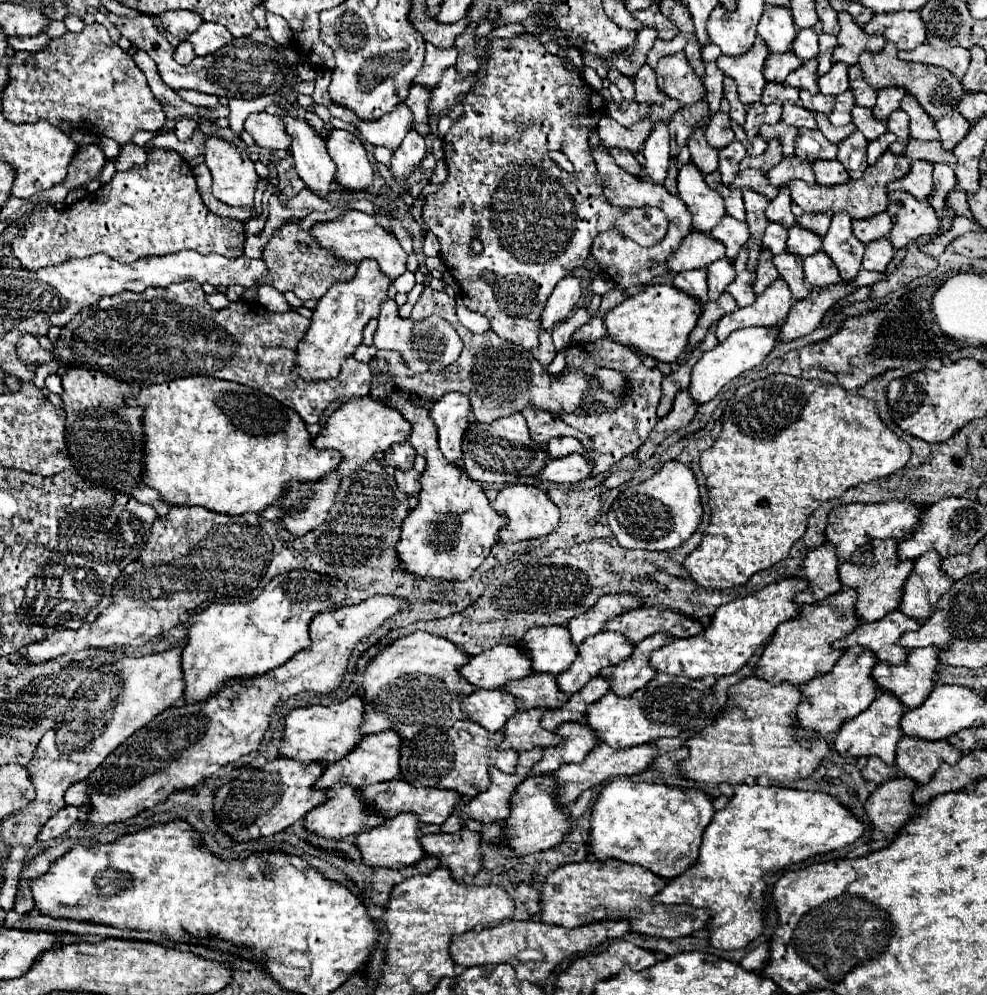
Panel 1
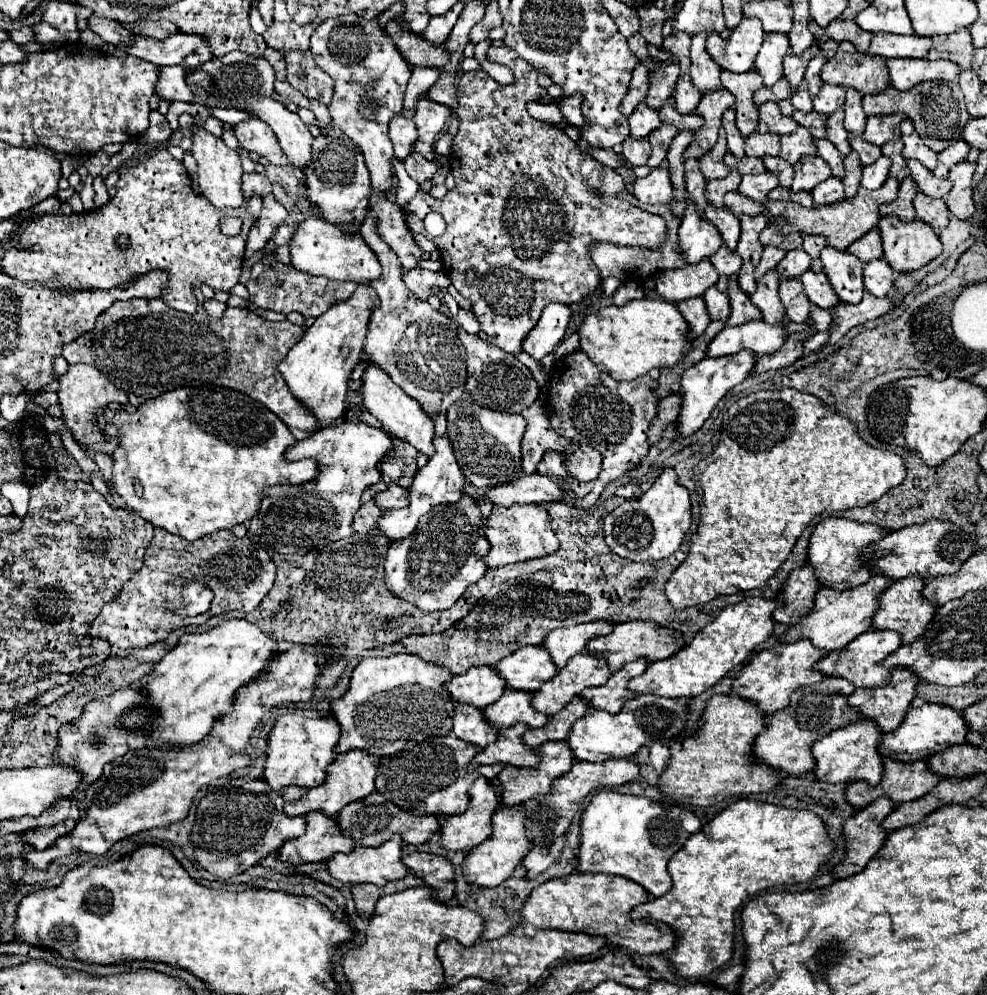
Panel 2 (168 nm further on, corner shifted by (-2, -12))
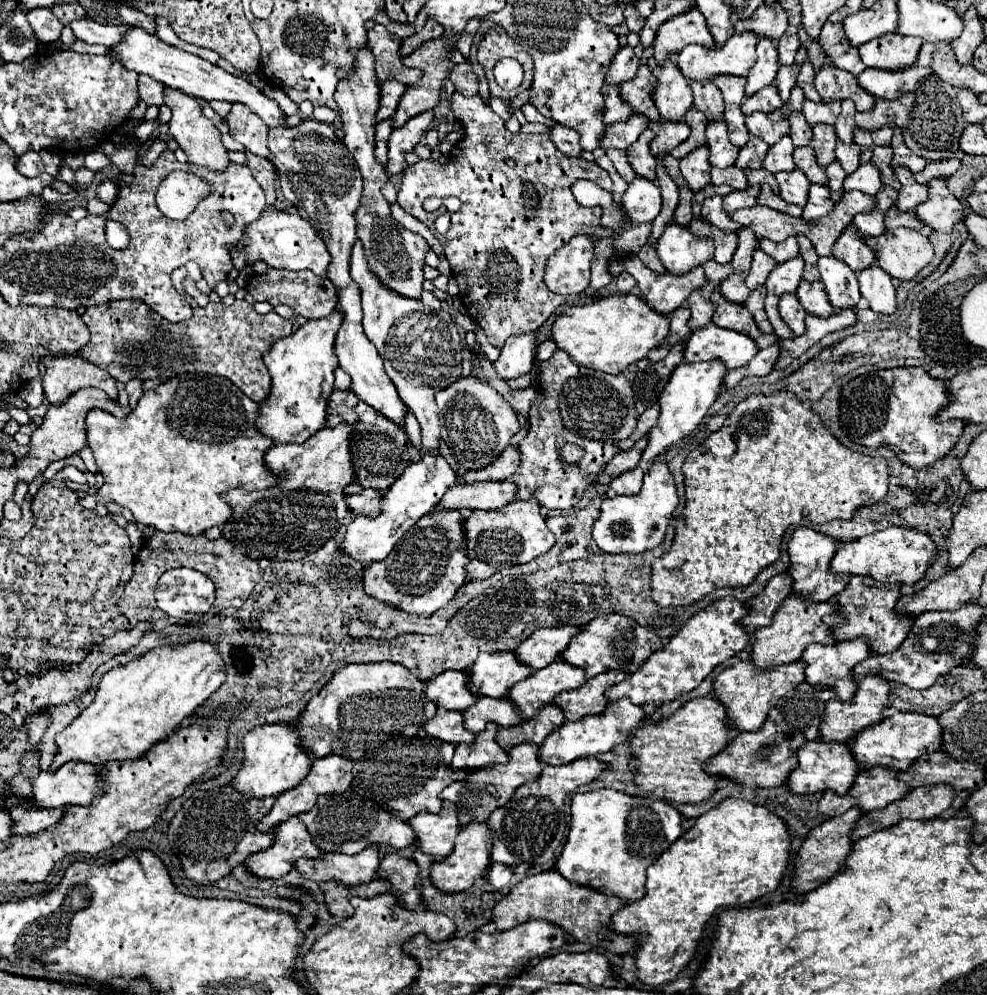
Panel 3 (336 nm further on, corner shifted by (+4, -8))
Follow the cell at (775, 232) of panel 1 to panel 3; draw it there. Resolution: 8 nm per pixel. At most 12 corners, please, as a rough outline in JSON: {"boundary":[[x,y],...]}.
{"boundary":[[756,249],[746,277],[750,291],[762,287],[776,261]]}

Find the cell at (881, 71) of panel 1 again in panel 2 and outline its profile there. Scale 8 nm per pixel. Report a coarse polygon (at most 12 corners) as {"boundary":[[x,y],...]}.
{"boundary":[[956,81],[888,85],[864,95],[870,115],[906,113],[942,151],[968,121]]}

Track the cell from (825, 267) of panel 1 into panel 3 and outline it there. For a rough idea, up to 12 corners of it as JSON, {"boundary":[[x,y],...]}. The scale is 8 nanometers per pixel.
{"boundary":[[800,283],[798,301],[806,313],[830,317],[834,307],[820,283]]}

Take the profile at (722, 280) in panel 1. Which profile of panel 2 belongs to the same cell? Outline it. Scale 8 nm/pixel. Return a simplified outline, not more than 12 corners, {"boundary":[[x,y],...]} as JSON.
{"boundary":[[716,285],[706,289],[704,301],[712,321],[730,315],[730,299]]}

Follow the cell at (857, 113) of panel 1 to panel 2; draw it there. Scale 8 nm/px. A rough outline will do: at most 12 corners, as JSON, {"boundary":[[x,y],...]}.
{"boundary":[[848,135],[852,149],[864,167],[882,155],[878,145],[862,137]]}

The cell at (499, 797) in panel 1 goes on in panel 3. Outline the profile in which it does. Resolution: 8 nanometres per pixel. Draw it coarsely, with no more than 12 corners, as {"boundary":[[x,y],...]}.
{"boundary":[[456,809],[408,819],[420,851],[436,859],[452,851],[460,831]]}

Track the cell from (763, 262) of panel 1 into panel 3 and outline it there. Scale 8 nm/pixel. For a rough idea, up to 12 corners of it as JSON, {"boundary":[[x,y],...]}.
{"boundary":[[764,287],[752,291],[744,307],[762,333],[772,333],[764,313]]}

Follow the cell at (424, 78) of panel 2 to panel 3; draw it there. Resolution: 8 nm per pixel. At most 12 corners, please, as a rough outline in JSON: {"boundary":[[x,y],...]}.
{"boundary":[[398,81],[380,85],[376,121],[394,115],[404,89]]}

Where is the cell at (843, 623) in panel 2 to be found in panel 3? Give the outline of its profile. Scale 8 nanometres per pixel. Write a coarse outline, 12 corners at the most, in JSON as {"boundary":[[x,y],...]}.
{"boundary":[[790,595],[754,633],[758,669],[798,661],[810,643],[832,645],[830,601]]}

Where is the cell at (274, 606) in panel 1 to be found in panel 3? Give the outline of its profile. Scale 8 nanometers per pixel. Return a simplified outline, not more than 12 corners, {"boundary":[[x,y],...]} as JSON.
{"boundary":[[216,645],[154,649],[100,679],[50,773],[138,759],[224,683]]}

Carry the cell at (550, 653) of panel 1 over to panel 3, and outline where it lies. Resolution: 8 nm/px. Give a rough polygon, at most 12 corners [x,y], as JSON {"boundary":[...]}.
{"boundary":[[512,651],[478,655],[468,671],[474,695],[506,697],[534,669]]}

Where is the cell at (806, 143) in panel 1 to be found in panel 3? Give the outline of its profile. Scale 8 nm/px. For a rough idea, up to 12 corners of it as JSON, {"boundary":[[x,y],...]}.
{"boundary":[[800,171],[776,173],[780,197],[804,207],[808,179]]}

